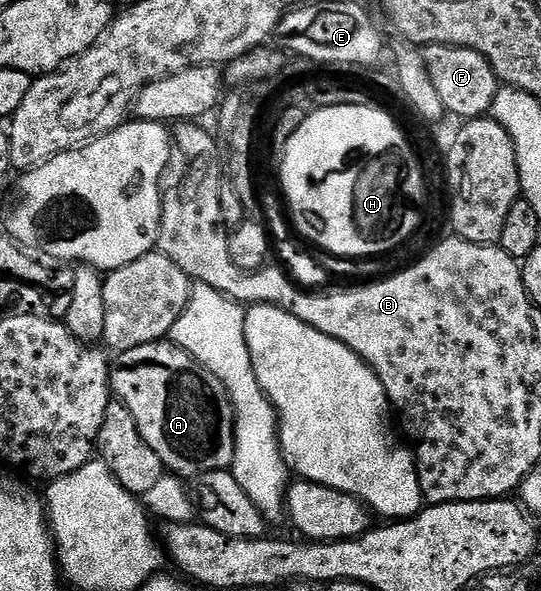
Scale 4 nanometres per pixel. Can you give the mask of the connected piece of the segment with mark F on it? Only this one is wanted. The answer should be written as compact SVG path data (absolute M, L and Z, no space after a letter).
M428 45L421 50L421 54L447 114L455 113L461 119L473 119L487 116L493 110L500 82L480 51L451 45Z

